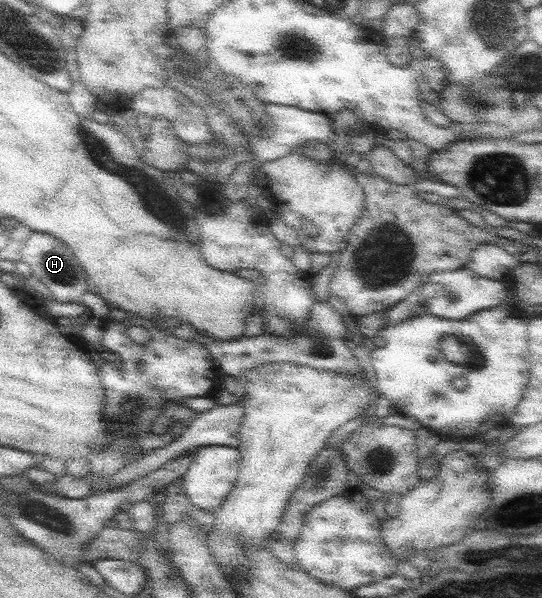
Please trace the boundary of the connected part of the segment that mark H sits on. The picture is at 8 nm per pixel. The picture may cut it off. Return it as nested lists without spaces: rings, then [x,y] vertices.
[[[33,231],[23,245],[20,255],[20,260],[26,262],[33,270],[33,275],[47,286],[53,299],[63,303],[81,302],[83,294],[88,290],[87,273],[66,242],[50,232]]]

